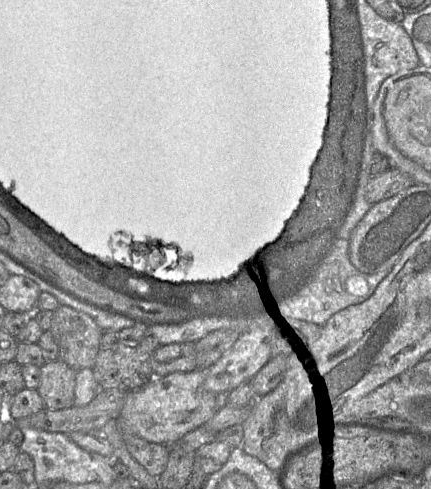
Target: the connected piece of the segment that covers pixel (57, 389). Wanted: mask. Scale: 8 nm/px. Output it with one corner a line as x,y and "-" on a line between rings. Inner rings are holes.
60,359
46,362
40,368
37,388
45,408
61,410
74,405
76,371

